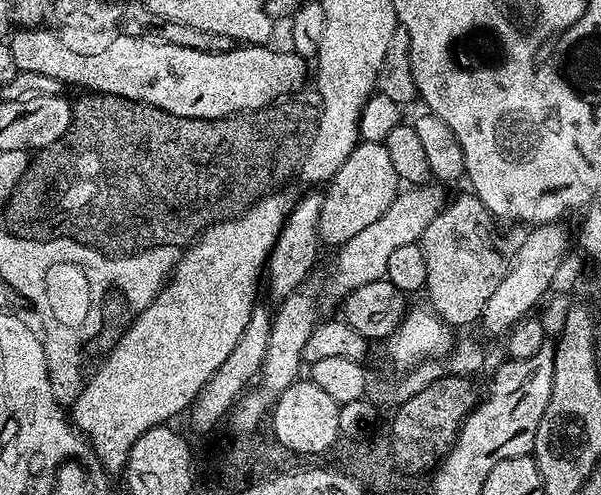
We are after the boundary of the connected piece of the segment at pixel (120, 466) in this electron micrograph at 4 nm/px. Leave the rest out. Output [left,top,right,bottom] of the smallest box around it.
[71,191,294,475]

